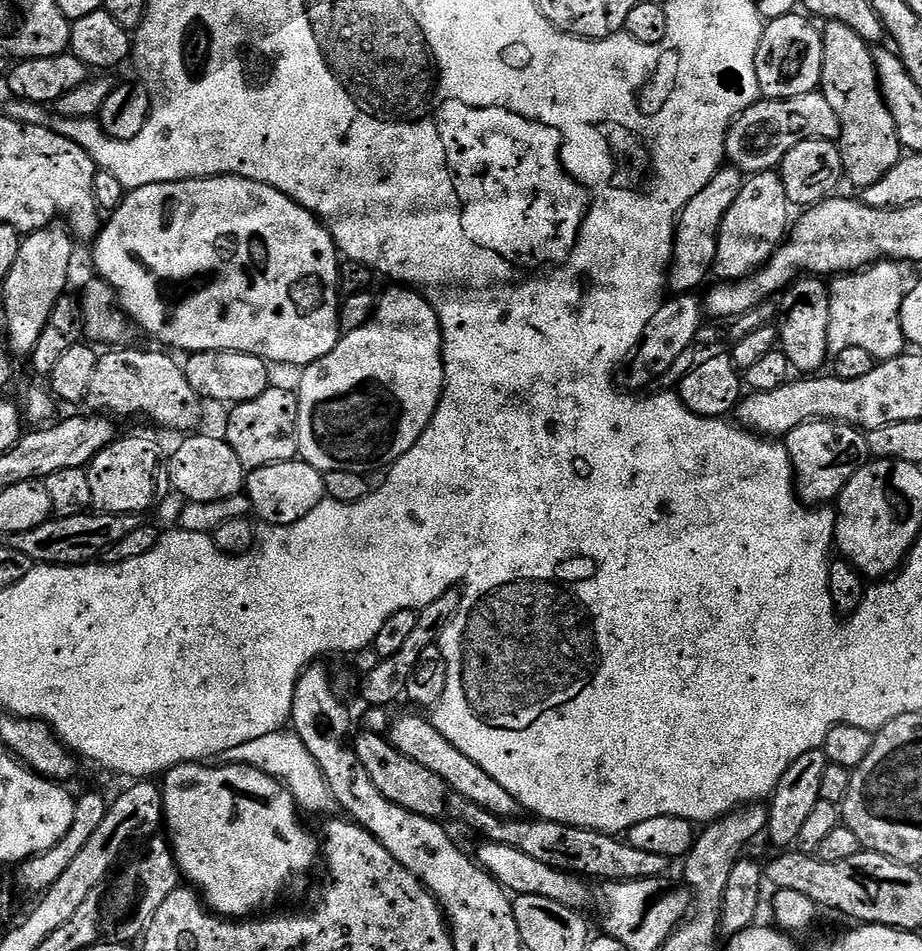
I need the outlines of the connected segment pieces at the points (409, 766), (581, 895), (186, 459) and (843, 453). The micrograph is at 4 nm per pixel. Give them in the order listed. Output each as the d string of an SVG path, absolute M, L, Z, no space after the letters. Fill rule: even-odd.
M364 732L354 740L354 747L362 766L366 766L370 778L374 778L374 786L378 786L378 790L382 790L382 794L386 794L390 802L431 820L440 820L443 817L443 812L448 808L450 789L446 782L442 782L442 778L438 778L438 774L434 774L434 770L418 766L414 758L406 758L406 754L397 750L387 735Z
M484 842L484 845L474 852L474 856L480 867L485 868L503 888L516 896L550 898L550 902L558 902L562 906L577 910L584 910L591 900L593 903L593 889L591 892L579 875L559 872L554 866L546 866L546 862L537 862L536 859L530 858L530 854L522 854L522 850L514 850L505 844Z
M188 434L166 460L168 483L173 493L185 496L191 503L210 503L239 496L246 488L246 470L238 462L238 454L230 450L227 440L216 436Z
M835 420L802 422L802 426L788 432L786 447L796 474L796 494L809 506L831 505L868 456L867 435L861 429L837 424Z

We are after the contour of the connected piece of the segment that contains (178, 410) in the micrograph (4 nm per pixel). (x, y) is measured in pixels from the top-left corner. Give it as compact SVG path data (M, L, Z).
M124 346L119 350L105 351L108 353L103 353L103 355L100 356L98 366L94 366L94 379L90 382L90 394L86 401L87 407L92 407L89 409L91 409L93 413L107 414L112 418L117 418L116 416L145 416L146 419L153 420L154 423L161 424L164 428L173 428L174 431L180 432L179 434L191 433L193 430L199 429L196 427L200 424L200 404L202 405L202 397L196 393L194 386L190 386L190 382L186 382L186 374L184 373L183 367L181 367L179 363L175 364L175 362L167 356L167 354L169 355L167 351L156 351L160 352L135 352L135 350L132 349L132 346Z

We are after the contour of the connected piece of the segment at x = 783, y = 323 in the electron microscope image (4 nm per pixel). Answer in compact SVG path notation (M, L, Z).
M801 275L789 284L779 301L782 315L778 320L778 348L786 354L789 365L800 374L816 374L829 363L828 331L830 330L829 285L819 276Z

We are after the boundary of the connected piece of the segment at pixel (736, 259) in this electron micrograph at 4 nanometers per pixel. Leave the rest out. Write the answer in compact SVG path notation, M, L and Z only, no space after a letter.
M779 171L753 172L747 177L734 198L734 206L726 210L718 234L715 275L721 281L744 280L764 267L772 255L780 249L790 231L790 205L786 198L786 186L782 186Z

